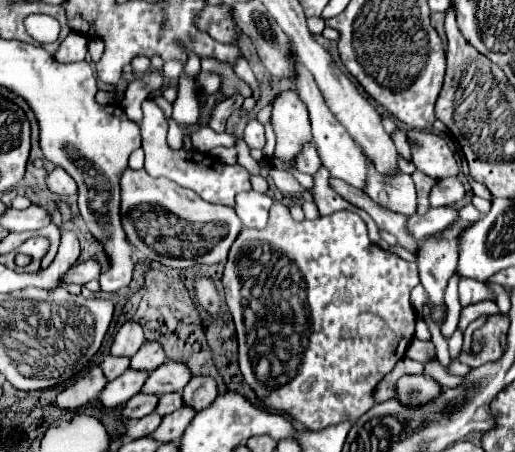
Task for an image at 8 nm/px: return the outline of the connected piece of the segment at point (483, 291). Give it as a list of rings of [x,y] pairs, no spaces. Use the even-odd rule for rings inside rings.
[[[461,276],[459,278],[459,300],[461,300],[461,306],[467,306],[467,304],[481,302],[481,300],[495,300],[495,296],[487,288],[487,284]]]

